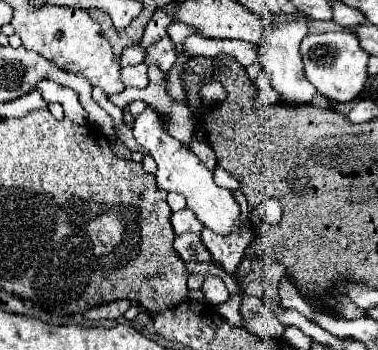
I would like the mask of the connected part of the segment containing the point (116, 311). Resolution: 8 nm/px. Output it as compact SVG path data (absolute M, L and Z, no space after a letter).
M122 299L122 301L112 301L112 303L106 303L106 305L98 305L98 307L92 307L92 309L88 309L86 313L84 313L84 317L86 319L120 319L126 311L128 311L128 307L130 307L132 303L128 301L128 299Z

